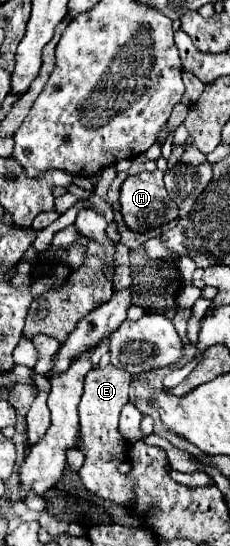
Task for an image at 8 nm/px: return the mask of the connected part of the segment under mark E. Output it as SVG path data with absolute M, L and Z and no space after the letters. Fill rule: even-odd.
M113 365L103 369L93 367L85 377L85 393L79 401L79 431L77 431L77 449L85 453L85 463L79 469L79 477L87 491L99 495L101 499L113 501L123 507L135 503L133 479L119 473L119 465L129 459L129 441L119 433L119 413L121 407L129 401L129 381L131 375Z

